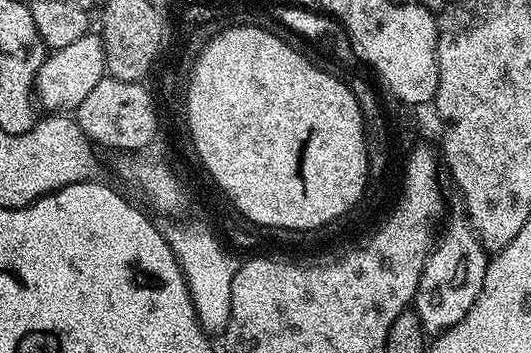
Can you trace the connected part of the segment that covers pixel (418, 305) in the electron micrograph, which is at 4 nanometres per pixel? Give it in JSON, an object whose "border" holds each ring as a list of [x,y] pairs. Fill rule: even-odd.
{"border":[[[466,221],[453,224],[448,229],[447,236],[432,246],[431,255],[425,261],[425,269],[417,285],[413,304],[413,310],[419,316],[428,336],[435,337],[447,331],[457,325],[457,321],[461,321],[465,313],[469,313],[473,301],[477,301],[477,293],[481,293],[488,262],[488,252],[484,251],[479,238]]]}

